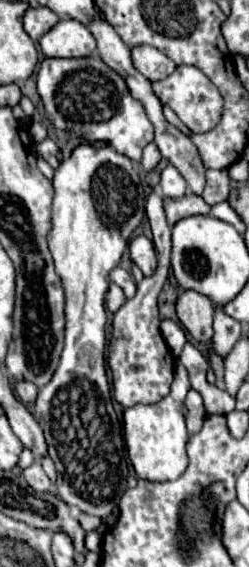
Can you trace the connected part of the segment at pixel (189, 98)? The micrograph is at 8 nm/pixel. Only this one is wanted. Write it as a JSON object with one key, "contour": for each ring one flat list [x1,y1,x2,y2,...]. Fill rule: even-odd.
{"contour":[[178,66,166,80,154,82,154,92,162,104,168,104,176,110,176,116,192,130,192,132,208,132,212,130,222,116,222,96,216,86,194,66]]}

